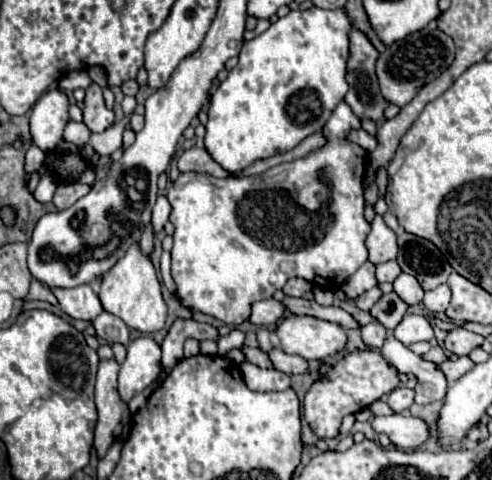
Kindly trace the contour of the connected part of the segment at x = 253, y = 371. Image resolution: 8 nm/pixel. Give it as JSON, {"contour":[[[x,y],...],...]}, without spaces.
{"contour":[[[242,363],[242,377],[252,391],[284,391],[290,387],[290,377],[276,369],[260,369],[252,363]]]}

